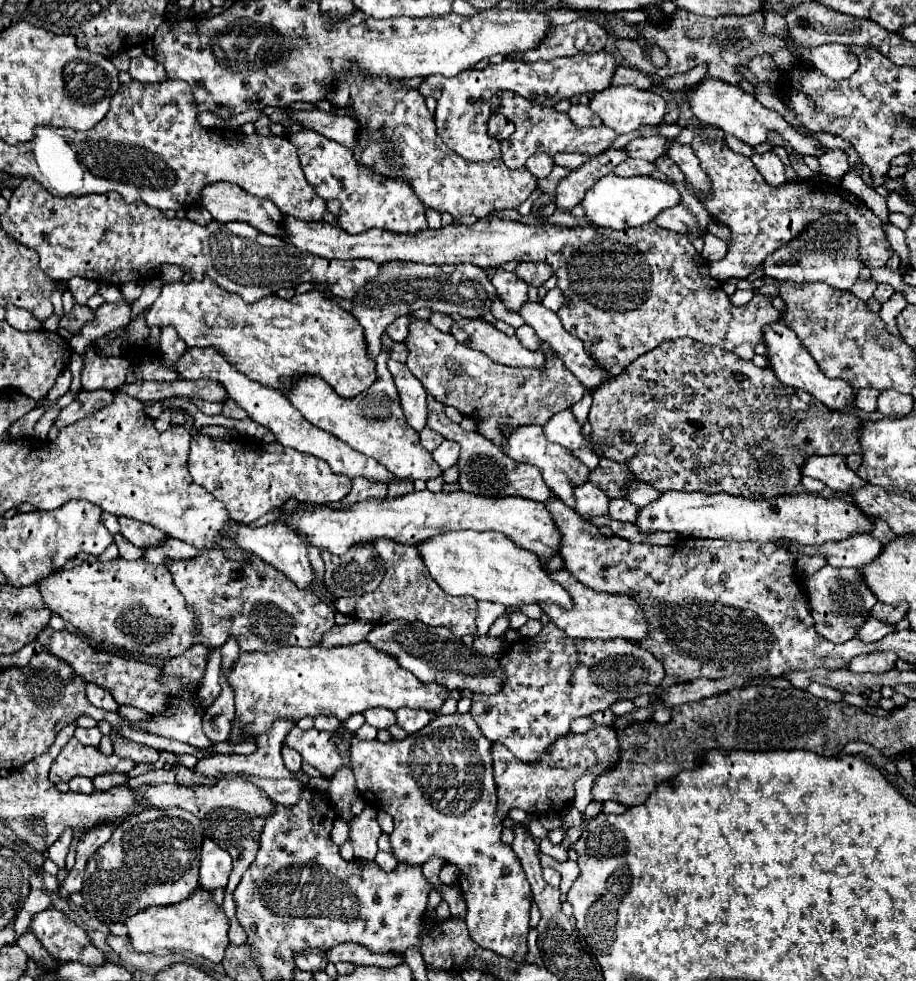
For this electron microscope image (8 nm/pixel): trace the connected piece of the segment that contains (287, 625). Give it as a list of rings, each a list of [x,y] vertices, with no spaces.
[[[200,551],[200,555],[196,555],[196,559],[170,561],[168,571],[172,573],[176,587],[178,587],[180,593],[184,595],[186,607],[194,613],[194,619],[196,619],[196,643],[204,643],[206,647],[220,647],[220,645],[224,645],[226,639],[228,639],[228,635],[234,635],[234,637],[236,637],[236,641],[238,641],[238,645],[240,645],[242,651],[274,651],[274,649],[286,647],[286,645],[314,647],[314,645],[318,645],[318,643],[322,641],[322,635],[334,627],[334,611],[332,611],[328,605],[324,605],[312,591],[300,591],[300,587],[296,587],[296,583],[292,583],[290,579],[284,579],[284,575],[282,575],[280,571],[276,571],[274,567],[270,567],[268,563],[264,563],[264,561],[262,561],[260,557],[256,557],[256,555],[254,555],[252,559],[248,559],[248,563],[236,563],[234,559],[226,557],[224,551]]]

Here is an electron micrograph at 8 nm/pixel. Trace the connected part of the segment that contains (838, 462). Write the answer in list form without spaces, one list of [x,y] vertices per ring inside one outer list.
[[[826,455],[826,457],[808,457],[808,461],[802,467],[802,475],[808,475],[812,479],[820,479],[826,483],[832,491],[838,493],[850,493],[856,491],[868,481],[860,479],[846,463],[842,455]]]

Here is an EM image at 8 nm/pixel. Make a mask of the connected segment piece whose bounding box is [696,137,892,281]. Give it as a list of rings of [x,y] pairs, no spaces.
[[[696,137],[696,155],[700,159],[700,167],[702,171],[710,177],[710,187],[712,191],[708,191],[708,195],[702,195],[700,203],[702,207],[708,211],[708,215],[712,217],[712,221],[716,221],[718,225],[726,225],[730,229],[730,239],[728,239],[728,253],[724,259],[710,263],[710,271],[712,277],[718,281],[728,281],[732,277],[748,277],[754,267],[758,267],[772,251],[776,251],[778,247],[786,245],[790,239],[794,239],[810,221],[818,219],[820,215],[824,215],[826,211],[844,211],[848,215],[848,219],[852,223],[856,223],[858,229],[862,229],[860,235],[860,257],[864,259],[864,263],[872,269],[872,267],[882,267],[890,257],[892,257],[892,249],[890,243],[884,237],[884,231],[880,227],[880,219],[864,205],[864,201],[860,201],[858,197],[850,195],[848,191],[840,191],[820,179],[800,179],[800,181],[786,181],[780,187],[772,187],[770,183],[764,183],[764,177],[756,171],[754,163],[750,157],[744,157],[740,153],[734,153],[724,141],[714,141],[710,145],[702,143],[700,137]]]

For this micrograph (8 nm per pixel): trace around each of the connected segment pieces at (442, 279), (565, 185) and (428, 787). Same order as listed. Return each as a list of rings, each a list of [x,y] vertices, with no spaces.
[[[386,263],[380,275],[358,291],[354,309],[350,311],[364,327],[368,345],[368,359],[376,361],[382,351],[380,335],[400,315],[414,313],[416,309],[432,309],[442,313],[458,313],[468,319],[478,319],[490,313],[496,301],[496,289],[486,277],[486,271],[476,265],[424,265],[424,263]]]
[[[608,149],[602,155],[594,157],[592,161],[584,163],[576,171],[572,171],[568,177],[564,177],[556,187],[556,207],[570,211],[574,205],[580,203],[584,193],[604,175],[612,173],[618,163],[626,161],[628,155],[624,149]]]
[[[454,713],[454,715],[436,715],[426,727],[422,727],[416,735],[408,735],[406,739],[398,741],[398,739],[392,739],[388,743],[382,743],[382,741],[362,741],[358,739],[356,735],[350,739],[350,747],[346,751],[346,759],[344,759],[344,753],[340,753],[340,749],[336,747],[338,743],[338,737],[336,733],[330,733],[330,731],[318,731],[318,729],[308,729],[308,731],[302,731],[300,727],[292,727],[284,739],[284,745],[292,747],[294,751],[298,751],[302,755],[302,761],[310,763],[314,769],[318,769],[322,773],[322,777],[330,779],[340,767],[348,765],[354,775],[356,775],[356,787],[358,787],[358,793],[360,797],[366,801],[366,805],[372,805],[380,811],[386,811],[388,815],[392,815],[394,819],[394,831],[388,835],[390,837],[390,845],[392,845],[392,853],[394,857],[400,861],[400,863],[408,863],[408,865],[422,865],[426,863],[430,857],[440,857],[440,859],[446,859],[446,863],[458,867],[458,885],[460,885],[460,891],[464,895],[464,901],[466,901],[466,925],[468,925],[468,931],[470,931],[470,937],[484,949],[490,949],[498,955],[504,955],[508,959],[512,959],[514,963],[526,963],[526,955],[528,955],[528,921],[530,921],[530,883],[524,875],[524,869],[522,869],[522,863],[518,859],[518,855],[512,851],[510,845],[502,843],[500,841],[500,819],[496,815],[496,785],[494,785],[494,775],[492,775],[492,757],[490,757],[490,747],[492,743],[480,733],[476,721],[470,717],[470,713]]]

